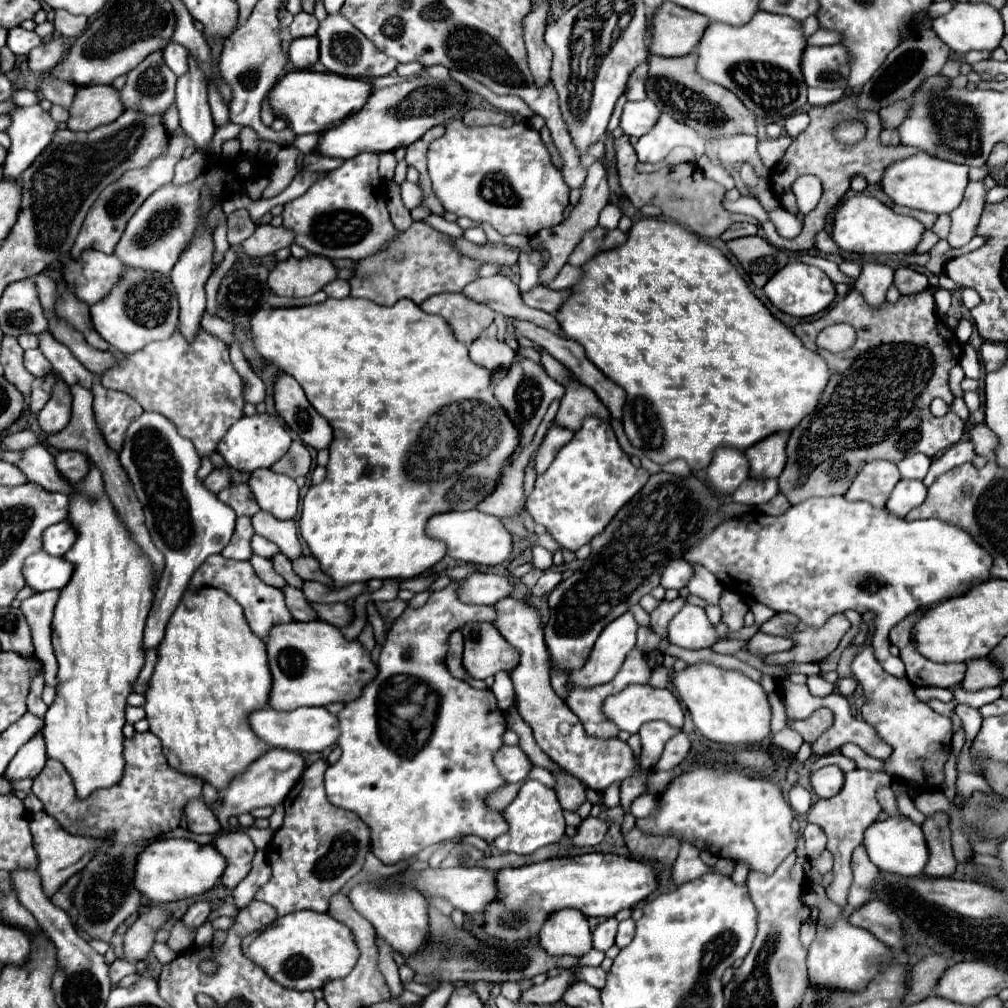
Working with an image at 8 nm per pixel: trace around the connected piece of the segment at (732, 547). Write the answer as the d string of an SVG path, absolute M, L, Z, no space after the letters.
M845 496L809 498L801 504L791 506L781 516L767 516L763 512L749 512L739 518L725 520L699 548L691 548L685 558L705 566L719 582L739 584L749 594L773 608L775 612L789 612L801 620L801 626L823 626L833 614L845 610L873 612L875 614L875 656L885 672L895 678L903 678L903 662L889 652L889 630L905 616L921 606L939 604L953 596L963 596L971 588L983 584L993 566L993 556L971 538L969 532L961 530L943 520L913 520L907 522L891 514L885 508L871 508L867 502L847 500Z

